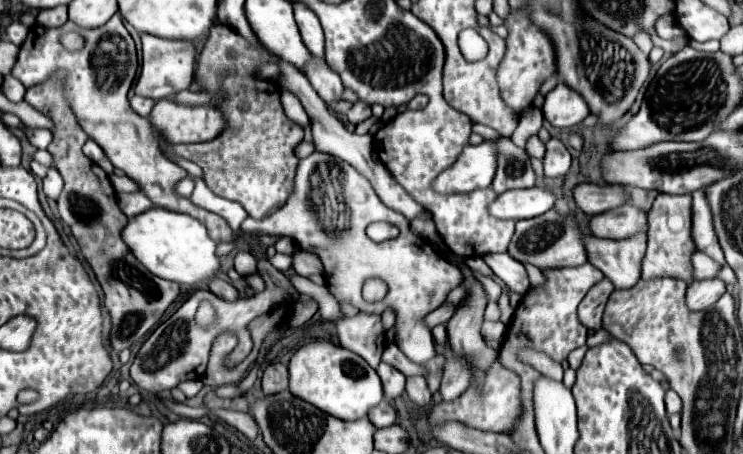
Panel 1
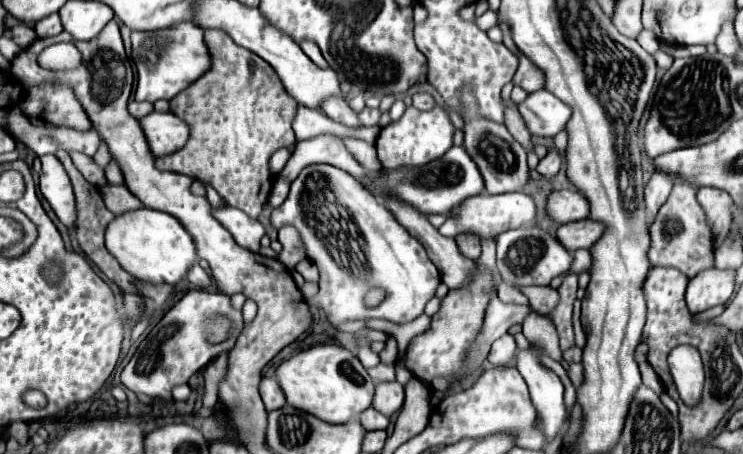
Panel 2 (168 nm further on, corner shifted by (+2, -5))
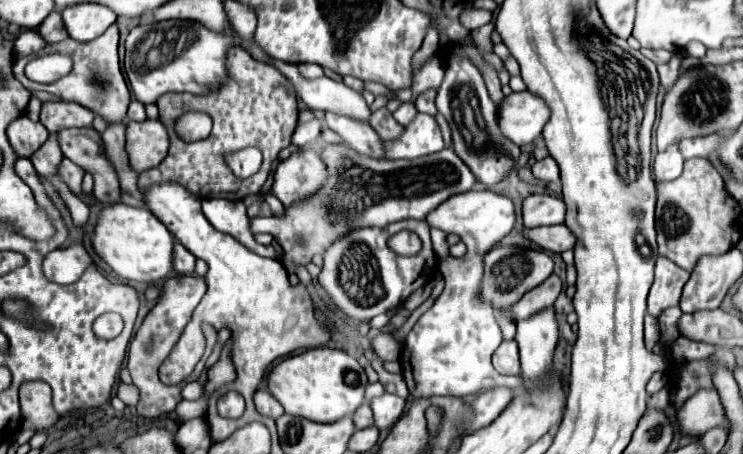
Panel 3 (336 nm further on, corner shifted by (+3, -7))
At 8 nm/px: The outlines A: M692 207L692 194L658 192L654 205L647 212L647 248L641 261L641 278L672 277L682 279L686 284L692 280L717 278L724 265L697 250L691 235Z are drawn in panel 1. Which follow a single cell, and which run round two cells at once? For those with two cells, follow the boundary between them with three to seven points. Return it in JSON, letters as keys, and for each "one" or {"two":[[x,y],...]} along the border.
{"A":{"two":[[696,249],[691,256],[693,279]]}}

